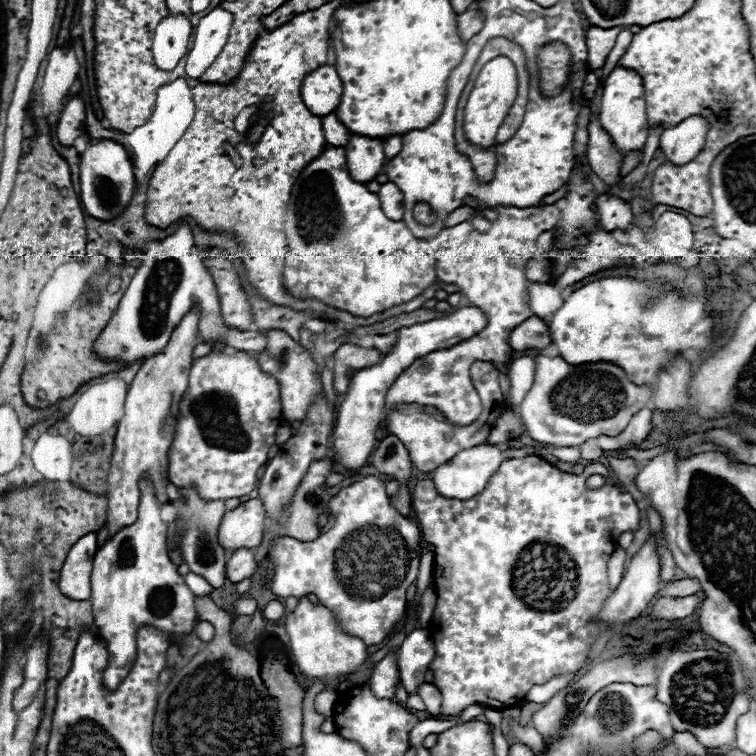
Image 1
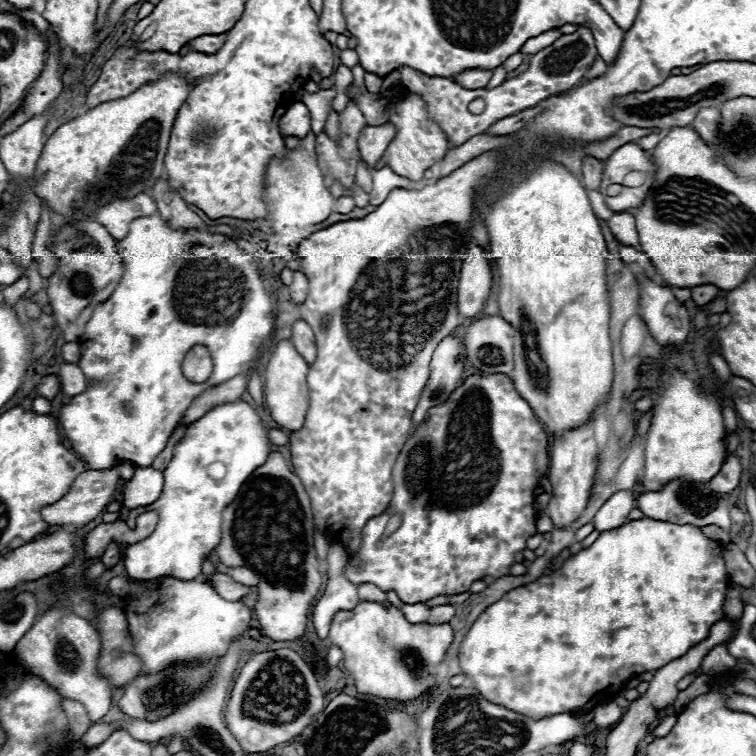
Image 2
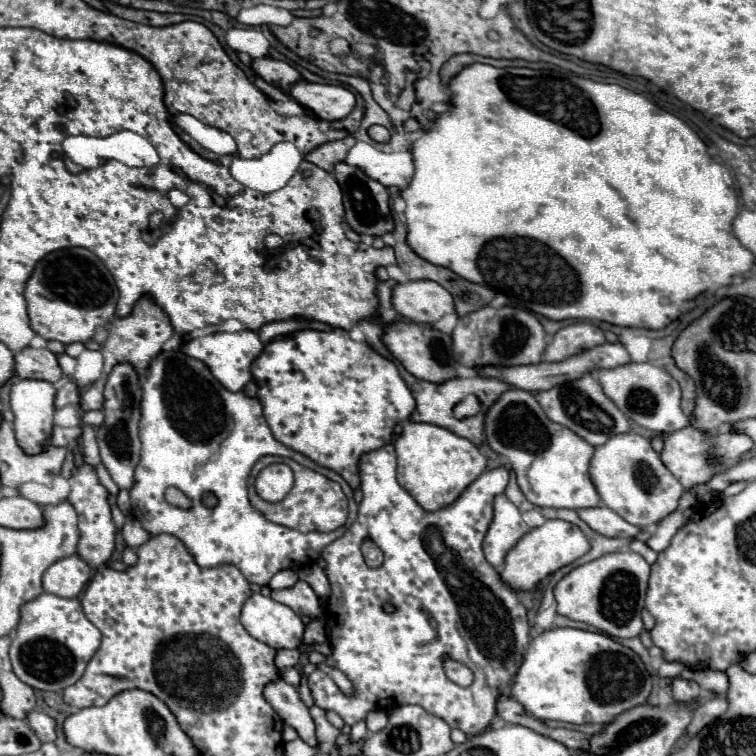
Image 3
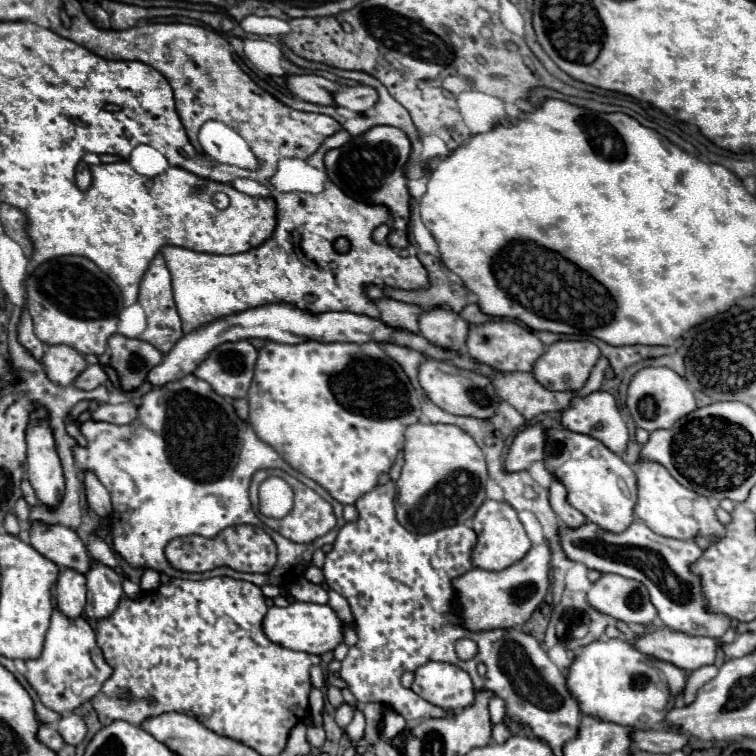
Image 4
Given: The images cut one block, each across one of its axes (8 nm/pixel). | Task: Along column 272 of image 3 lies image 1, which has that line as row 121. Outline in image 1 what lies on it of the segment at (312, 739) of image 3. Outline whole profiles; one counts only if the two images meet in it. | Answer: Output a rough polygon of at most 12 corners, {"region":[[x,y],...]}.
{"region":[[690,116],[666,128],[660,148],[686,164],[704,148],[710,124]]}

